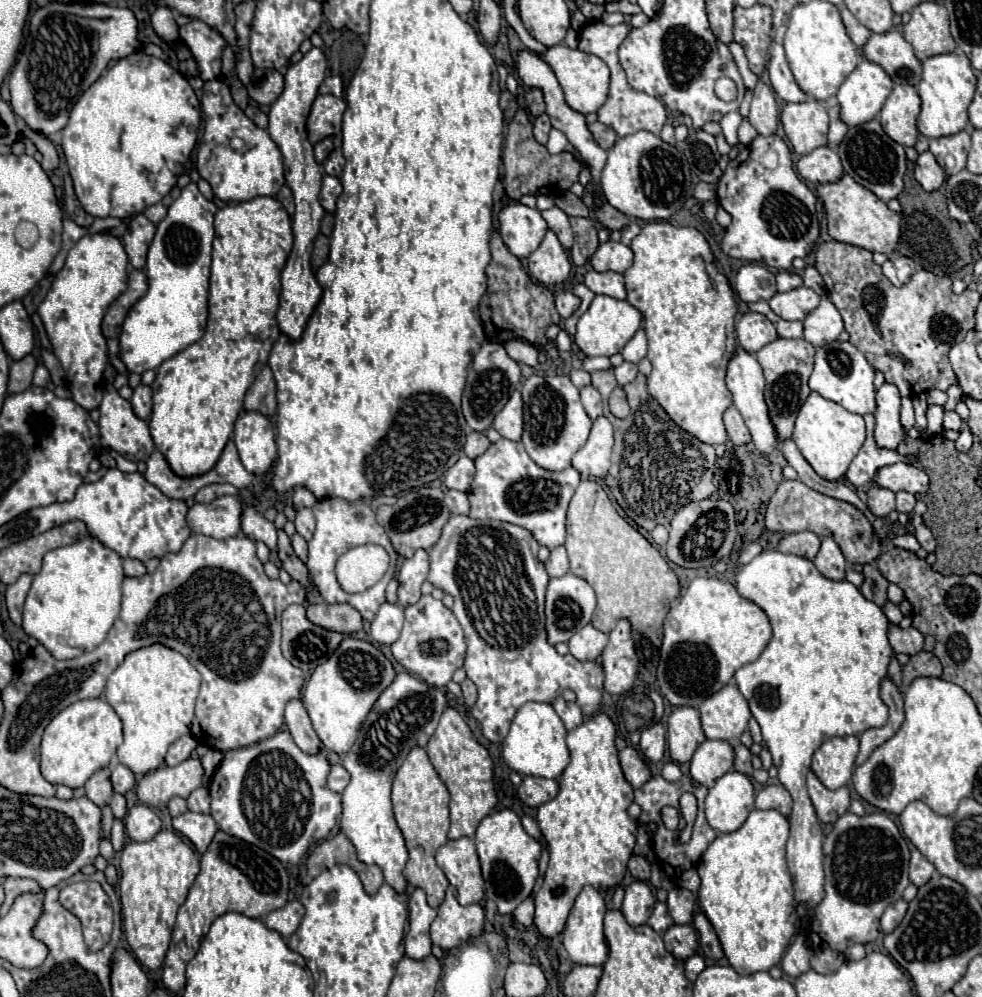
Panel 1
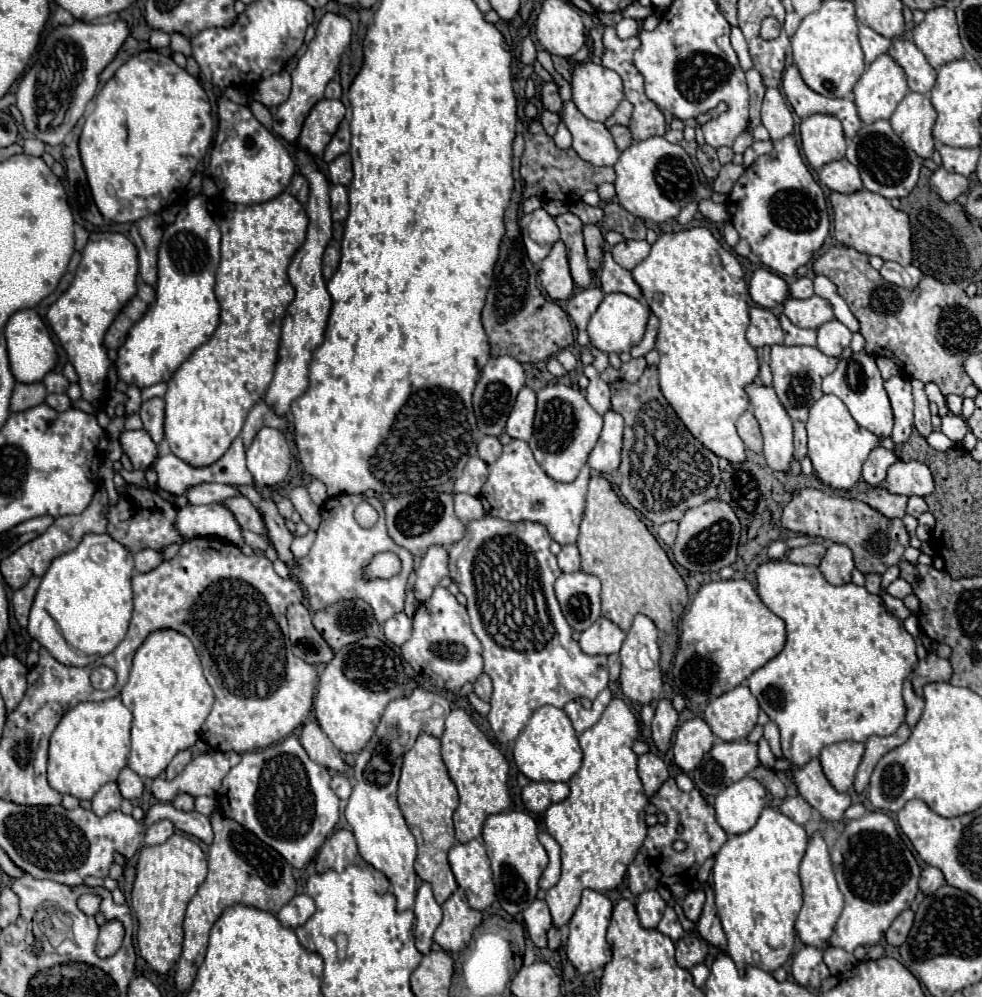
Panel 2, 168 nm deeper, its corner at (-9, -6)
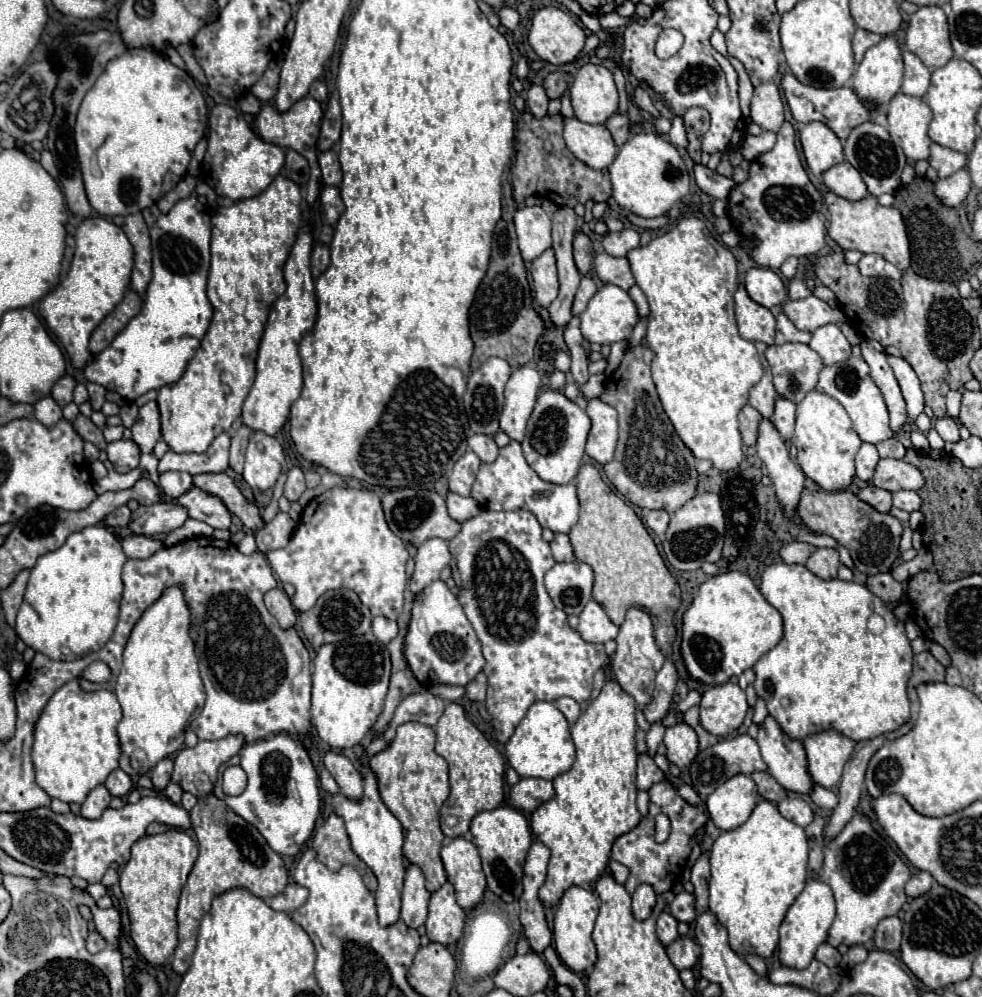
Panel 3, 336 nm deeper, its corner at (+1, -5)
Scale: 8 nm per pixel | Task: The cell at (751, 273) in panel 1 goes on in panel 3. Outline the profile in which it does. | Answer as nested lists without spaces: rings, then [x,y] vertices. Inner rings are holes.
[[[753,267],[745,275],[745,289],[753,301],[771,309],[787,299],[785,283],[781,277],[765,267]]]

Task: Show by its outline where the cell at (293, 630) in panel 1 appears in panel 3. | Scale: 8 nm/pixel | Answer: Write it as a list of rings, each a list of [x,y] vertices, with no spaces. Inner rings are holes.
[[[279,587],[277,589],[271,589],[269,593],[265,593],[263,601],[265,601],[265,607],[269,609],[269,613],[279,621],[279,625],[283,629],[295,625],[297,617],[295,617],[291,599],[287,597],[287,593],[283,589],[279,589]]]

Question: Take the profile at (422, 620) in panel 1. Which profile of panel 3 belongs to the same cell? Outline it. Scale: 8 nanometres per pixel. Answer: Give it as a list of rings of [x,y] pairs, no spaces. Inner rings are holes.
[[[433,581],[415,597],[405,635],[405,659],[423,687],[467,685],[483,669],[485,657],[481,653],[481,643],[469,625],[459,599],[449,591],[445,581]]]

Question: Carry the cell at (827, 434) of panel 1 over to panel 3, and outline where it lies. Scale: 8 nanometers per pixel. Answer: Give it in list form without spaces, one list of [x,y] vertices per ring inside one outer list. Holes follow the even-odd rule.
[[[811,391],[797,405],[797,421],[791,443],[797,447],[797,461],[803,473],[825,491],[847,489],[855,477],[855,455],[861,447],[859,435],[851,427],[851,419],[843,405],[833,397]]]

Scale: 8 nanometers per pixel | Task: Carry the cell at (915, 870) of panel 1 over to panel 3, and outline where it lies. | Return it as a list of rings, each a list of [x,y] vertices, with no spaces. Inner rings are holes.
[[[921,871],[921,873],[917,873],[917,875],[913,875],[913,877],[909,879],[909,883],[905,885],[905,893],[907,893],[909,897],[919,897],[919,895],[927,893],[927,891],[931,889],[931,885],[933,885],[931,873]]]

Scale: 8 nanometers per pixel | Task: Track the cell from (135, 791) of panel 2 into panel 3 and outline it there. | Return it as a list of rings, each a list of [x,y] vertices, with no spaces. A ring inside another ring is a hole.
[[[115,769],[107,781],[105,781],[105,787],[109,789],[109,793],[113,797],[125,797],[129,791],[131,791],[131,777],[123,771],[123,769]]]

